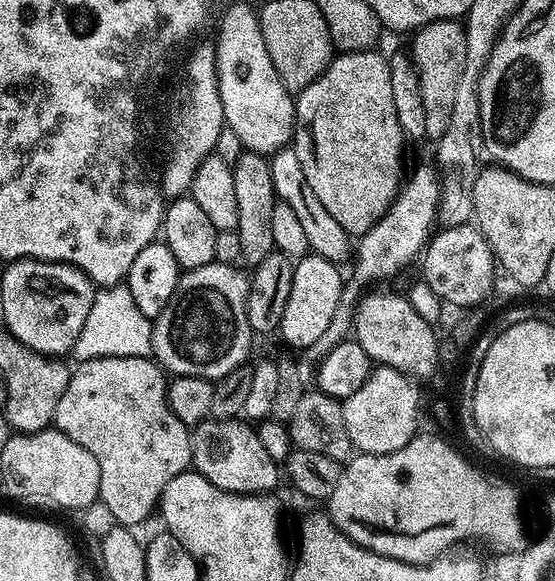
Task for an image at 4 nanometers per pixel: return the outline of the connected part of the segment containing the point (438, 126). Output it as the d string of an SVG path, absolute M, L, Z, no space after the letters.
M441 18L437 22L422 26L412 35L412 38L411 57L417 65L417 75L423 92L423 109L427 123L425 138L440 140L443 132L447 132L451 112L455 109L455 95L459 89L459 80L463 80L463 68L467 56L465 27L460 21Z

